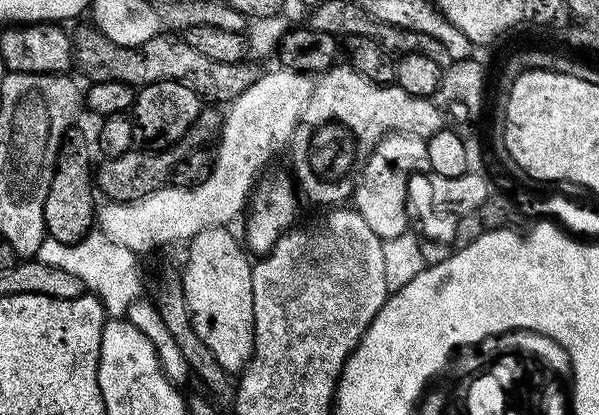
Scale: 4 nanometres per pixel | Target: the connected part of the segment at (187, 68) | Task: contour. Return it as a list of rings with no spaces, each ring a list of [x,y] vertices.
[[[98,30],[91,31],[82,33],[78,38],[75,37],[74,64],[77,69],[80,67],[80,72],[85,76],[86,81],[93,84],[122,82],[133,86],[143,86],[145,84],[153,84],[159,80],[177,80],[186,86],[190,86],[207,103],[218,104],[214,102],[224,102],[224,104],[228,104],[238,97],[250,83],[247,65],[220,63],[216,62],[216,60],[211,60],[204,54],[200,54],[199,50],[194,46],[188,45],[183,38],[177,39],[177,41],[161,39],[159,42],[146,44],[143,47],[127,48],[126,46],[118,46],[118,42],[110,42],[110,38],[106,38]]]

